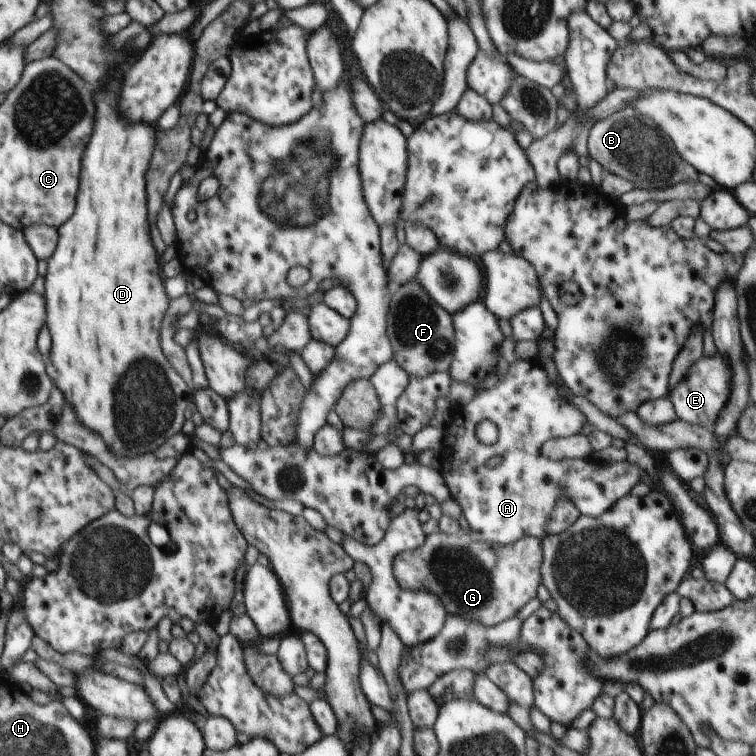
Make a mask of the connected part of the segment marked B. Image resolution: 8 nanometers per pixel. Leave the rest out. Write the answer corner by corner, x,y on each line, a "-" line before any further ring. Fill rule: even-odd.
612,114
593,124
587,142
589,158
597,160
606,172
634,182
636,188
664,189
678,182
698,181
699,172
680,156
672,139
664,134
652,119
636,119
630,124
626,118

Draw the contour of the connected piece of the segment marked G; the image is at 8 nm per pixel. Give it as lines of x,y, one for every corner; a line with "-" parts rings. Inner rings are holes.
437,531
421,547
396,556
393,571
400,588
430,591
446,606
448,615
471,619
486,630
516,617
532,598
542,597
542,559
541,540
534,537
522,537
498,554
470,534

